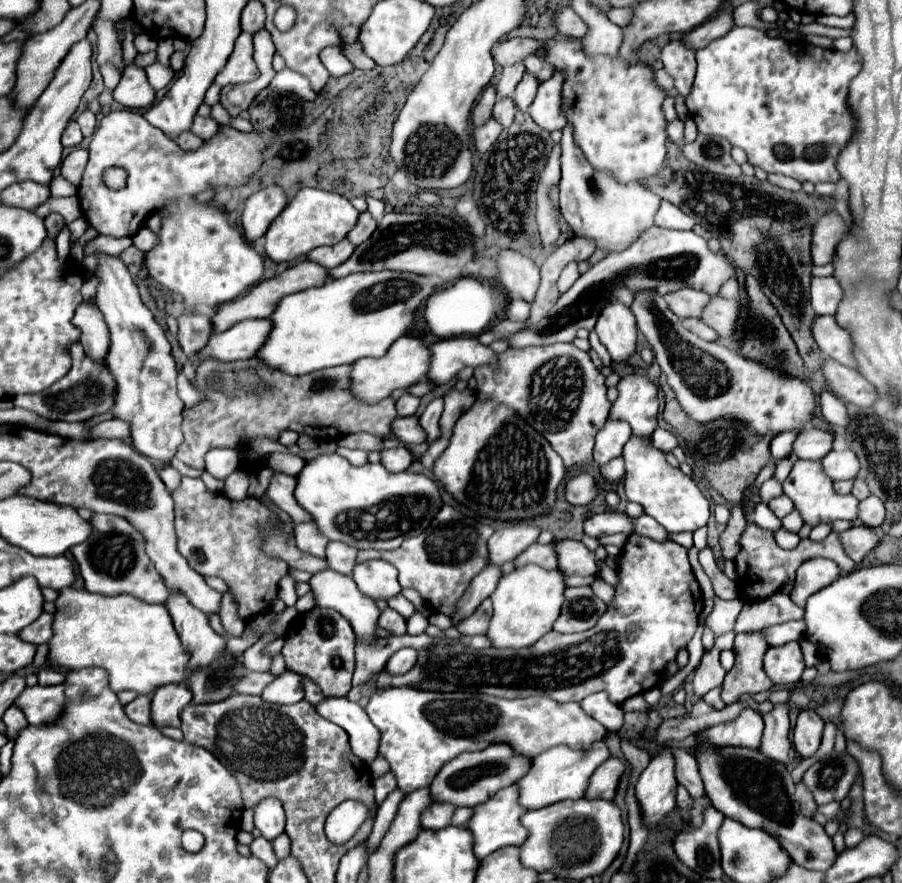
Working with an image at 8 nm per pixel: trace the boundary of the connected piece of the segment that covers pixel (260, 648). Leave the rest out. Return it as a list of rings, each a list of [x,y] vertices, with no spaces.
[[[264,636],[262,640],[258,640],[254,646],[250,646],[244,652],[244,668],[246,670],[254,670],[254,672],[268,672],[272,660],[264,654],[264,646],[270,642],[270,636]]]

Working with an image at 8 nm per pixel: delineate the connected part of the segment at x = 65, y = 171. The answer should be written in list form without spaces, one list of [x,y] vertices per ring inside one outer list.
[[[76,148],[76,150],[72,150],[72,152],[62,160],[60,174],[62,174],[72,186],[78,188],[86,162],[88,162],[88,152],[86,152],[84,148]]]

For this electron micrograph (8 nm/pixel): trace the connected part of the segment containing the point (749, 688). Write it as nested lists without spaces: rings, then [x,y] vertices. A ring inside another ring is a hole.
[[[760,632],[736,634],[736,642],[734,642],[736,664],[726,674],[722,684],[722,700],[726,704],[738,702],[742,694],[756,694],[772,688],[770,678],[766,676],[762,666],[762,658],[766,650],[768,644],[760,636]]]

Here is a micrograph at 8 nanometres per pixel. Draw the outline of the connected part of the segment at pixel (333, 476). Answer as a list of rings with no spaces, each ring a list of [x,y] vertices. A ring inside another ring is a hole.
[[[322,454],[308,460],[296,482],[294,496],[312,516],[320,534],[358,550],[390,550],[402,538],[422,534],[442,506],[436,482],[424,474],[408,470],[390,474],[382,464],[370,462],[352,466],[338,454]]]

